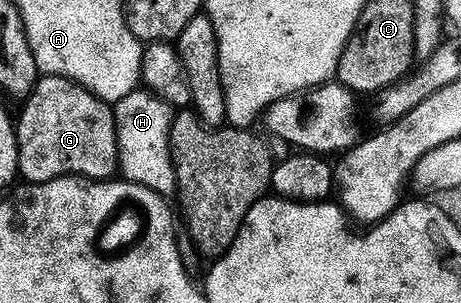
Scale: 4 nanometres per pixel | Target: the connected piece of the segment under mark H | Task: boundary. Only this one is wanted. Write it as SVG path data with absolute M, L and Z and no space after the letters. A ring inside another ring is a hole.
M150 92L148 96L132 96L129 93L125 94L125 98L114 101L113 111L115 114L115 137L119 143L119 159L122 167L124 169L127 167L132 172L130 175L134 177L140 187L152 188L165 198L174 197L177 192L175 186L175 161L171 159L171 146L169 143L173 127L173 121L171 121L172 105L167 104L154 92Z

